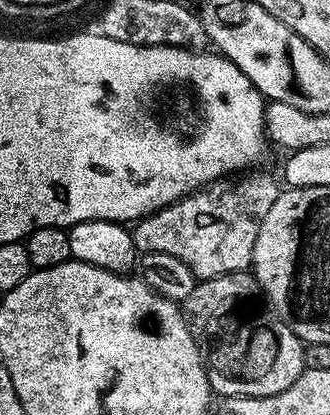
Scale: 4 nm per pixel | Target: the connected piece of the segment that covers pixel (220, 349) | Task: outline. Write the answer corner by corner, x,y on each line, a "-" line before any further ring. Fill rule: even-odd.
249,271
198,280
195,291
191,291
191,295
183,303
189,330
192,331
201,358
205,361
209,385
214,394
222,398
279,395
287,391
287,387
291,387
291,383
295,383
295,379
299,379
299,375
306,370
306,346
301,338
296,337
288,323
282,321
276,313
260,313
260,304
262,305
257,279

